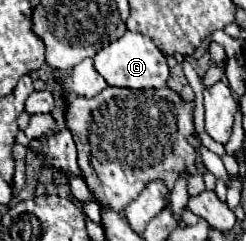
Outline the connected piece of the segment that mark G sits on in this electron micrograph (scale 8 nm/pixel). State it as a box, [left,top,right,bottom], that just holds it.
[93,30,169,90]

